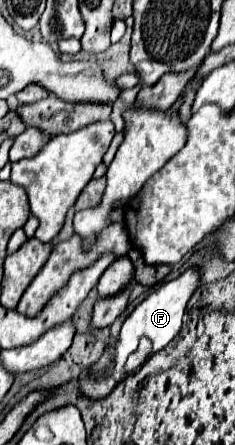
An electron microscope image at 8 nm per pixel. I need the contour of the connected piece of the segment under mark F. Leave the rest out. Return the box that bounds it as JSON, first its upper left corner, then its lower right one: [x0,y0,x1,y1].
[79,265,201,399]

